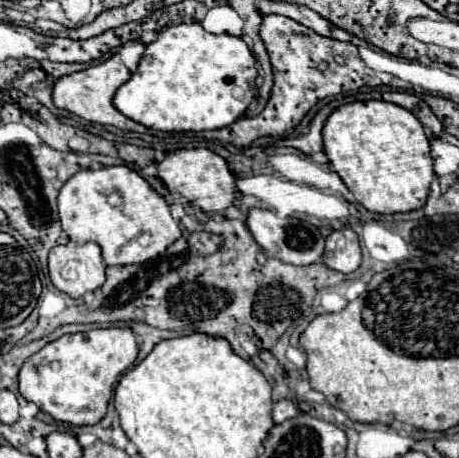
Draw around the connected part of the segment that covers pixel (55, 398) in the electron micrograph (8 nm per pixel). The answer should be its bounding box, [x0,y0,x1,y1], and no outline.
[20,327,138,425]

